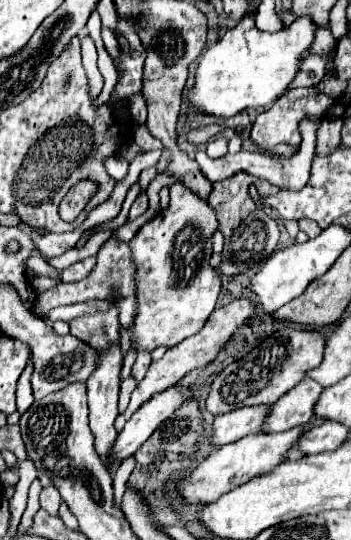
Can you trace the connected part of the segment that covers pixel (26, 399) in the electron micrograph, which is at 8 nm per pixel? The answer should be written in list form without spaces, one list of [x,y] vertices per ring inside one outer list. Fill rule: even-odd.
[[[32,360],[28,364],[28,368],[22,372],[20,380],[18,380],[18,390],[16,390],[16,398],[18,398],[18,412],[24,414],[26,408],[34,402],[32,396],[32,388],[30,388],[30,374],[32,374]]]

